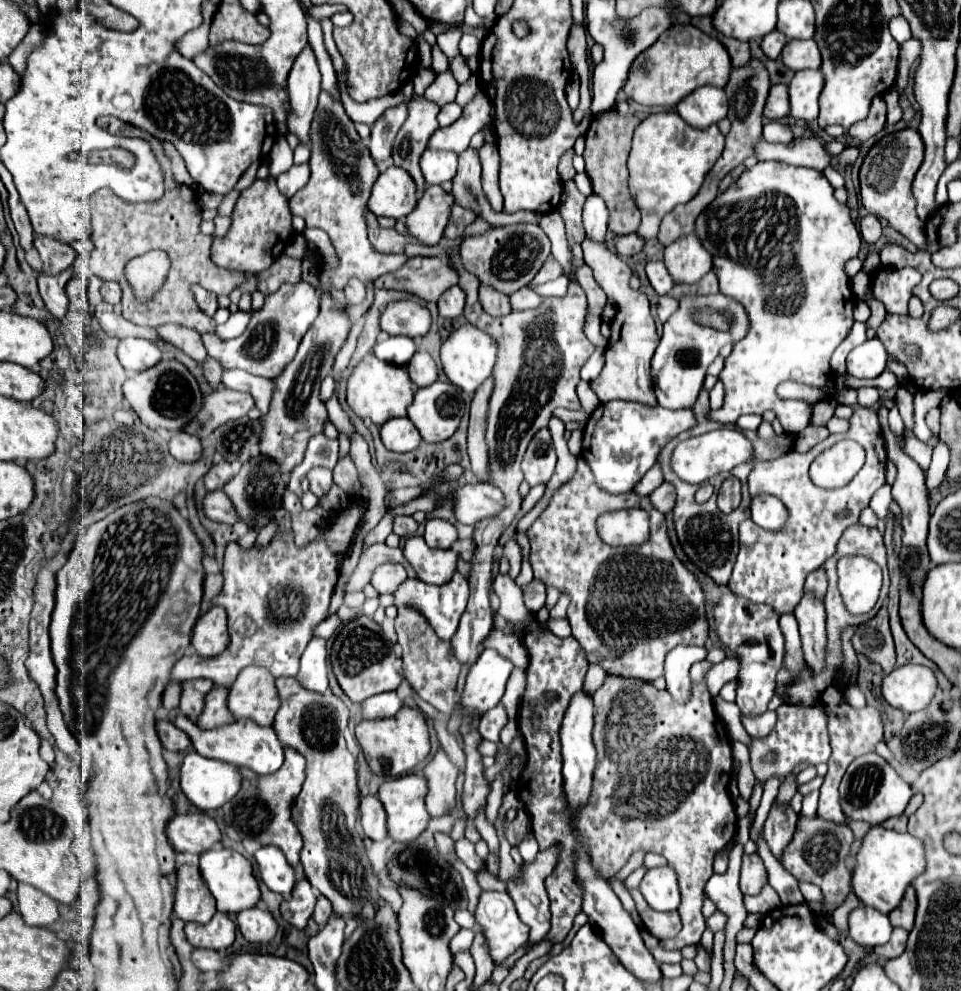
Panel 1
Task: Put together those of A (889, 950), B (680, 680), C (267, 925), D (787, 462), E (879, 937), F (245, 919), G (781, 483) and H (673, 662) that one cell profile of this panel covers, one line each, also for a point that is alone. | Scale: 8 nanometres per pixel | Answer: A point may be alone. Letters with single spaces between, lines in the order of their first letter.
A
B H
C F
D G
E

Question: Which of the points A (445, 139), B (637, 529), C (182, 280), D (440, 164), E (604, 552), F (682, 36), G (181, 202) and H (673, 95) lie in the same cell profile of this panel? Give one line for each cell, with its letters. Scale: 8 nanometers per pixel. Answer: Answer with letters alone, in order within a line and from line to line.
A
B
C G
D
E
F H

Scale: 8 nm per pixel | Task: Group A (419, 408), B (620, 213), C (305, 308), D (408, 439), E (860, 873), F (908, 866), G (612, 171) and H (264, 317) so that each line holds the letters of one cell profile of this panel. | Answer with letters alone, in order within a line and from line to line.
A
B G
C H
D
E F

